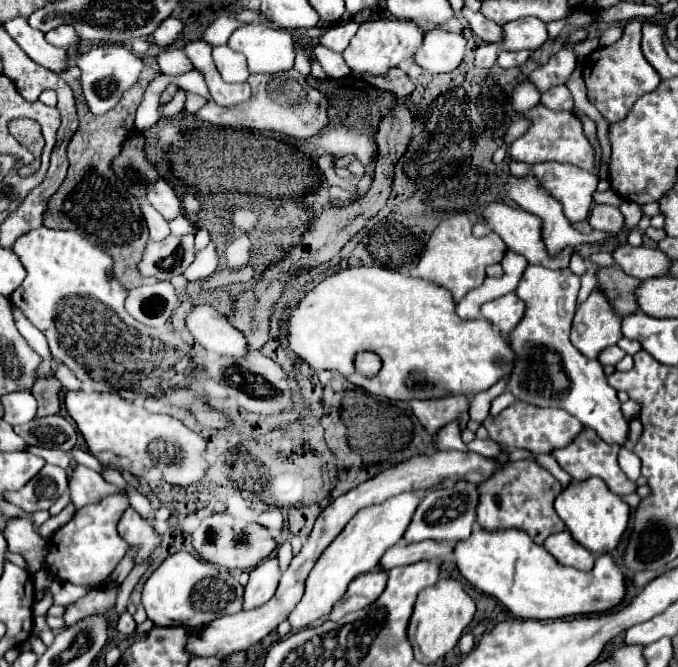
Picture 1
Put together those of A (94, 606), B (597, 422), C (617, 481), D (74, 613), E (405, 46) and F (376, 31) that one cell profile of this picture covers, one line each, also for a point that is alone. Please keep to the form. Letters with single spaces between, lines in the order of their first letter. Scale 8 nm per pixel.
A D
B
C
E F

